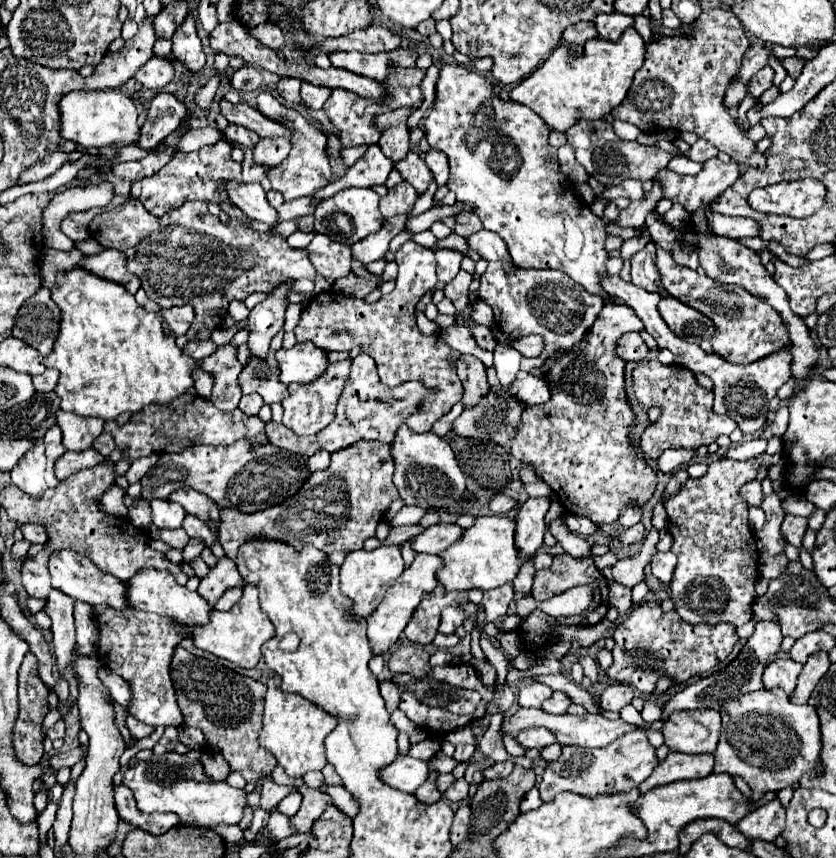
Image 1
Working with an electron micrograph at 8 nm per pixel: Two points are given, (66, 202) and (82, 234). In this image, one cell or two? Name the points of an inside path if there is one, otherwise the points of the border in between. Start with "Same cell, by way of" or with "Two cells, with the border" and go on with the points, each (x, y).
Two cells, with the border (75, 241), (68, 238), (66, 234), (61, 233), (62, 220), (72, 212), (83, 212), (92, 210), (92, 208), (106, 209)

